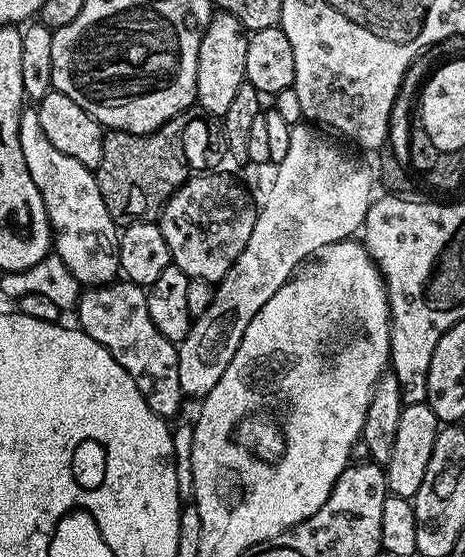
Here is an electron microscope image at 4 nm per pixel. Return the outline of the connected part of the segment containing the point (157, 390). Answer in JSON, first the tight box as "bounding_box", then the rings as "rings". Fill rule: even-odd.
{"bounding_box":[78,281,185,421],"rings":[[[116,281],[105,287],[92,287],[80,294],[78,311],[78,326],[86,335],[93,337],[93,341],[109,349],[117,365],[121,365],[121,369],[125,369],[125,373],[133,377],[151,412],[168,421],[174,420],[179,406],[185,402],[181,377],[177,377],[179,353],[176,344],[157,333],[157,325],[153,325],[153,317],[149,317],[146,290],[128,281]]]}

